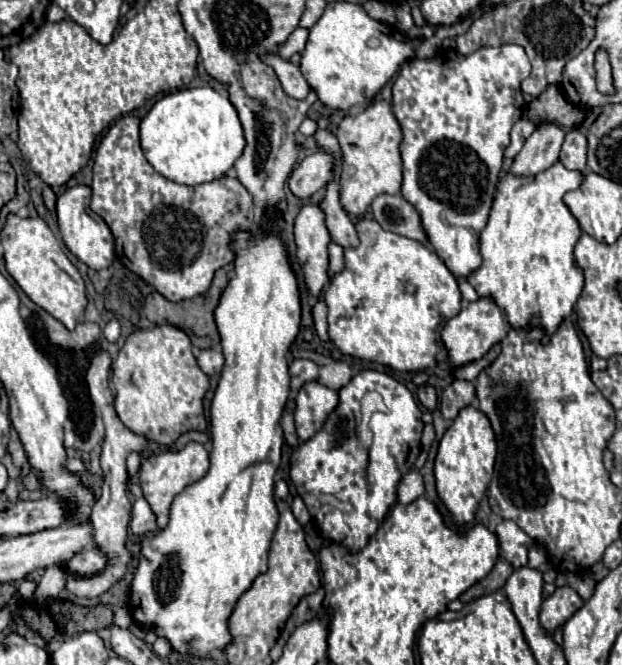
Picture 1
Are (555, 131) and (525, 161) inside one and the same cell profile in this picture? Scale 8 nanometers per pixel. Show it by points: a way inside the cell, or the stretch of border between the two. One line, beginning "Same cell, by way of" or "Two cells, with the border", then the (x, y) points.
Same cell, by way of (529, 155)

